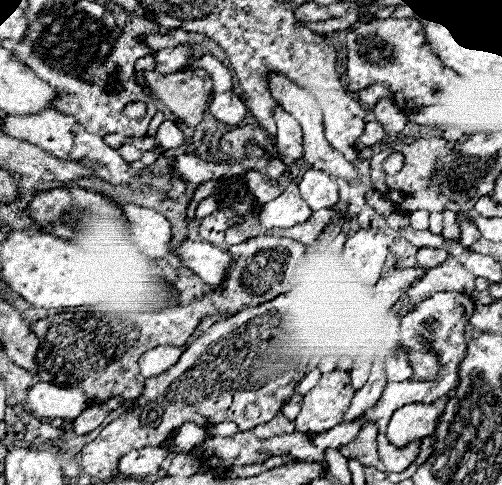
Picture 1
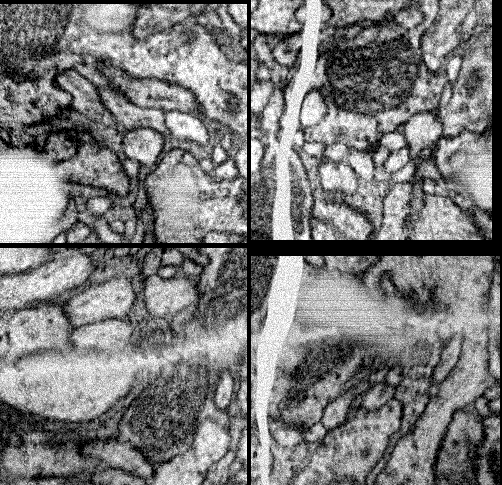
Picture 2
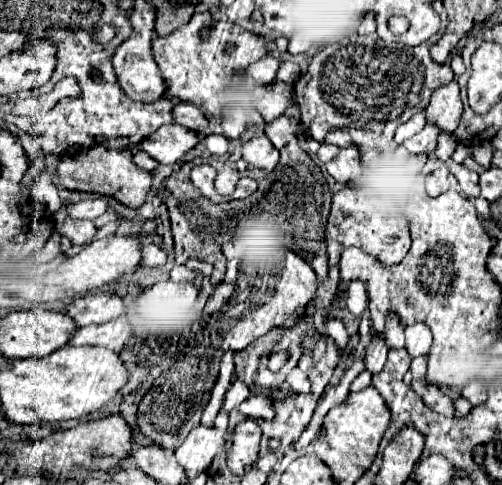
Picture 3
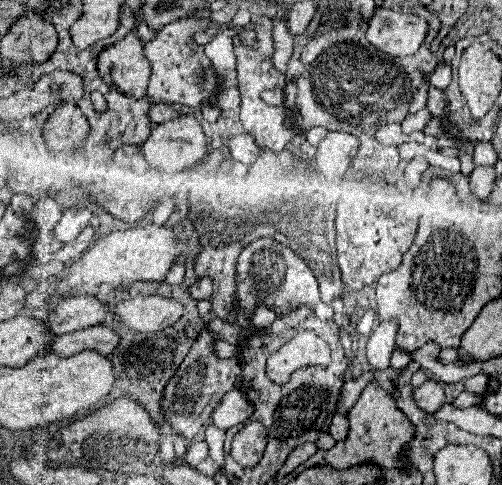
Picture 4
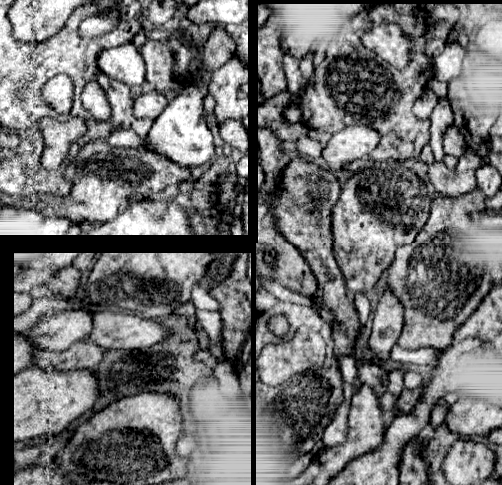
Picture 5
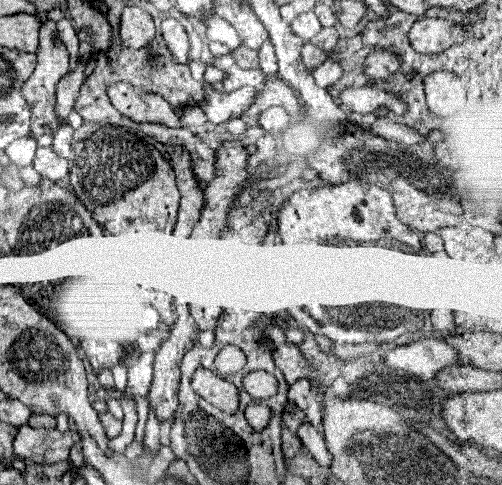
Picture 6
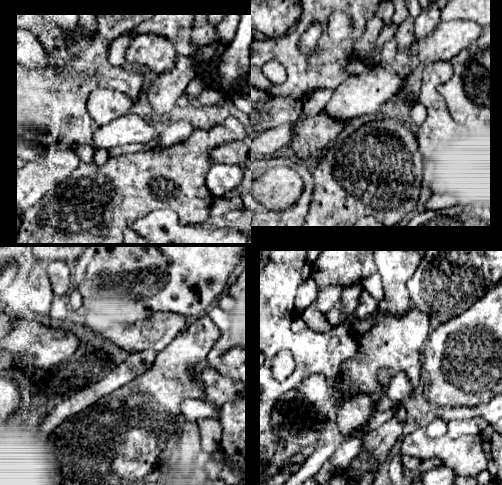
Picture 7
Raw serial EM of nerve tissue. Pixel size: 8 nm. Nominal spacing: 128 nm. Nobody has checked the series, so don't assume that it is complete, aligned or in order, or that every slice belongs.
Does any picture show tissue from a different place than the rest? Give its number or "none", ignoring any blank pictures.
none

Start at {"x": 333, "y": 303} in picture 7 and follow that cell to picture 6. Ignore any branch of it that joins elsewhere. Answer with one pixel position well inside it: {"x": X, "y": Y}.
{"x": 148, "y": 342}

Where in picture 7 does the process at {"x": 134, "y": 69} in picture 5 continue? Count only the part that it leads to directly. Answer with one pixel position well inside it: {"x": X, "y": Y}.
{"x": 104, "y": 105}

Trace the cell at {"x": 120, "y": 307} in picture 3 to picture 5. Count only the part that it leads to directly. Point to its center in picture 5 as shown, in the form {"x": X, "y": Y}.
{"x": 57, "y": 333}

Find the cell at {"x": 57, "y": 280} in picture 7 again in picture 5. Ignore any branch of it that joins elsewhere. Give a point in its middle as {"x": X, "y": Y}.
{"x": 81, "y": 263}

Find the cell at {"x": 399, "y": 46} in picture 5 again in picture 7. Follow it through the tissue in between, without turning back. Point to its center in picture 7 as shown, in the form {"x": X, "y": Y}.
{"x": 340, "y": 26}

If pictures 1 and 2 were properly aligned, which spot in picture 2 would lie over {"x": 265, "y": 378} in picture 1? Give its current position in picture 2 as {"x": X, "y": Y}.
{"x": 352, "y": 363}

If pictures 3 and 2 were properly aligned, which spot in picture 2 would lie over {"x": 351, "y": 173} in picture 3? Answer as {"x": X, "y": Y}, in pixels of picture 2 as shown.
{"x": 337, "y": 172}

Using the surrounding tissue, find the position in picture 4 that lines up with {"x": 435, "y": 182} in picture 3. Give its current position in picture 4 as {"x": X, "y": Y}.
{"x": 429, "y": 184}

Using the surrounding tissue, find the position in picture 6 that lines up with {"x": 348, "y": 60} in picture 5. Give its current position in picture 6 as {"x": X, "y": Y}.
{"x": 159, "y": 43}

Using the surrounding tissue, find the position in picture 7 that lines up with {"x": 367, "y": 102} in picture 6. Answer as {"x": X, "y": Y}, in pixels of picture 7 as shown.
{"x": 150, "y": 130}

